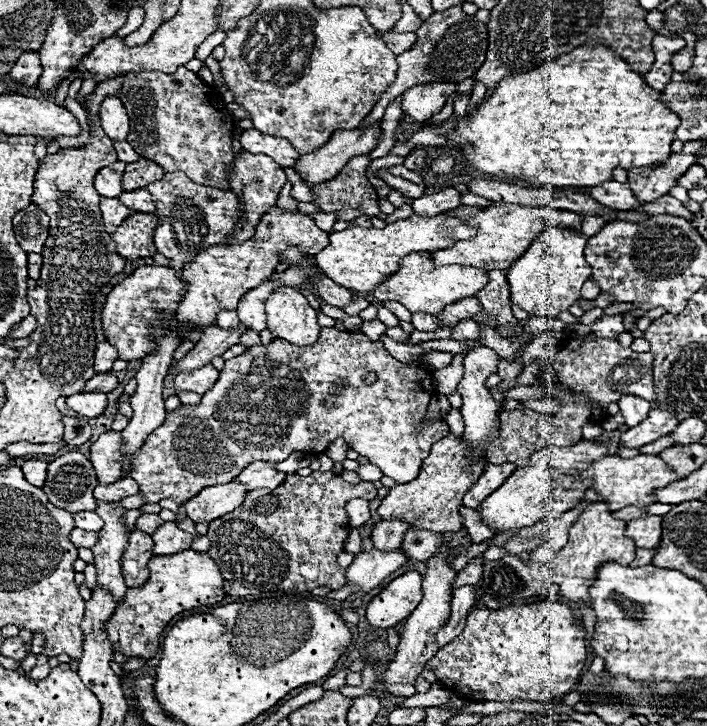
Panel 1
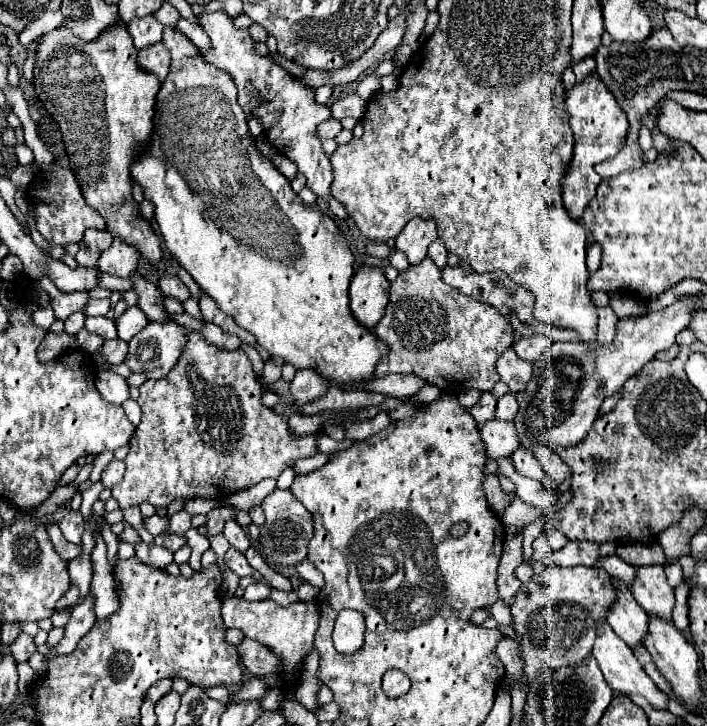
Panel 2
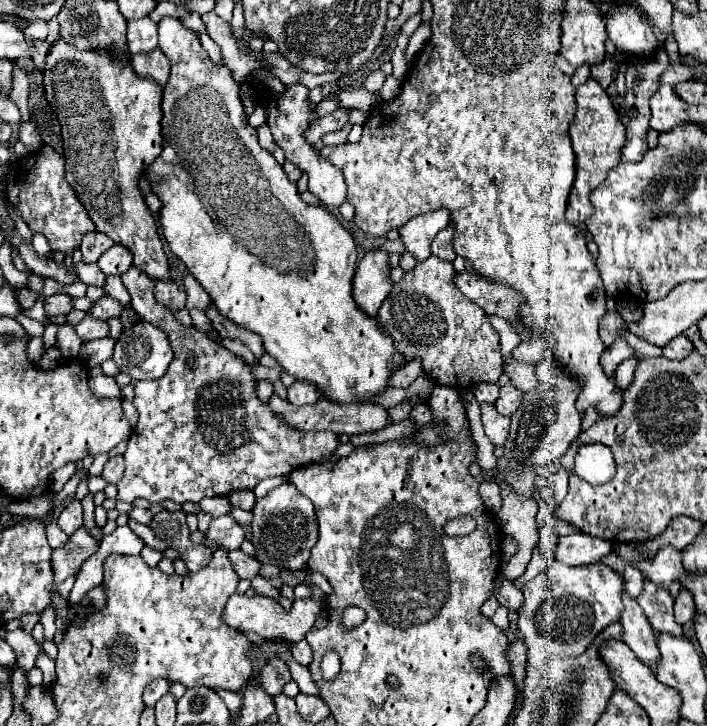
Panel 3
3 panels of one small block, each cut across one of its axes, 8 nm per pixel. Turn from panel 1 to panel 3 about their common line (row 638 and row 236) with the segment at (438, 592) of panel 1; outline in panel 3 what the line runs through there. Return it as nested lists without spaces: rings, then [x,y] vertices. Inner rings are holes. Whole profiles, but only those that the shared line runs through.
[[[438,210],[438,212],[428,212],[422,216],[416,216],[414,220],[408,220],[400,228],[400,238],[406,246],[406,250],[418,260],[426,260],[430,256],[430,240],[448,226],[448,212]]]

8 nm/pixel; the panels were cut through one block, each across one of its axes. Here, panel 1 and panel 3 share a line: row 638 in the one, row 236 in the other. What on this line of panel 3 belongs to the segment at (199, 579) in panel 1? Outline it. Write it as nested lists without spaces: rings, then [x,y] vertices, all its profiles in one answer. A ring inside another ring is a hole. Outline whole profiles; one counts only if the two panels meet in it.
[[[58,38],[50,46],[42,72],[44,96],[62,126],[66,180],[76,190],[98,232],[104,232],[106,236],[112,236],[114,242],[130,248],[134,266],[142,268],[150,278],[168,278],[168,260],[162,250],[158,226],[138,188],[138,176],[142,176],[148,162],[154,162],[162,150],[162,86],[150,78],[138,76],[130,62],[122,62],[106,50],[78,50],[64,38]]]

